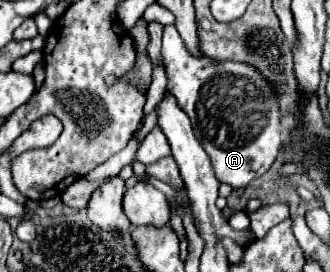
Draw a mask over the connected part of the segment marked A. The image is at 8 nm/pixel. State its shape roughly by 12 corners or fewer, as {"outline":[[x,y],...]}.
{"outline":[[163,27],[167,89],[215,177],[261,177],[281,145],[253,67],[189,55]]}

